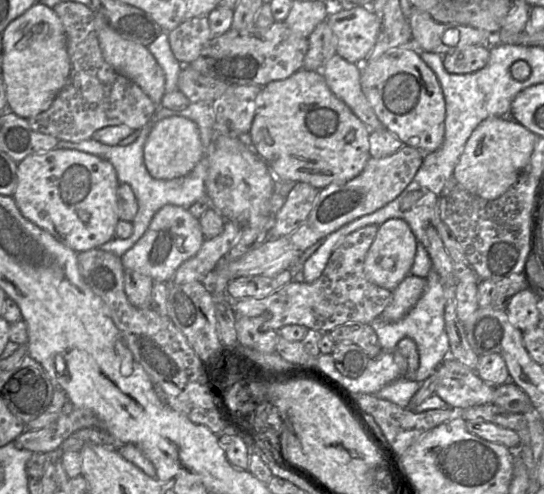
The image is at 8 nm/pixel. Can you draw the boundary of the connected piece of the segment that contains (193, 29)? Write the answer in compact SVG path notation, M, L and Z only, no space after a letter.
M207 16L184 20L168 32L171 50L182 65L189 65L195 61L212 38Z

